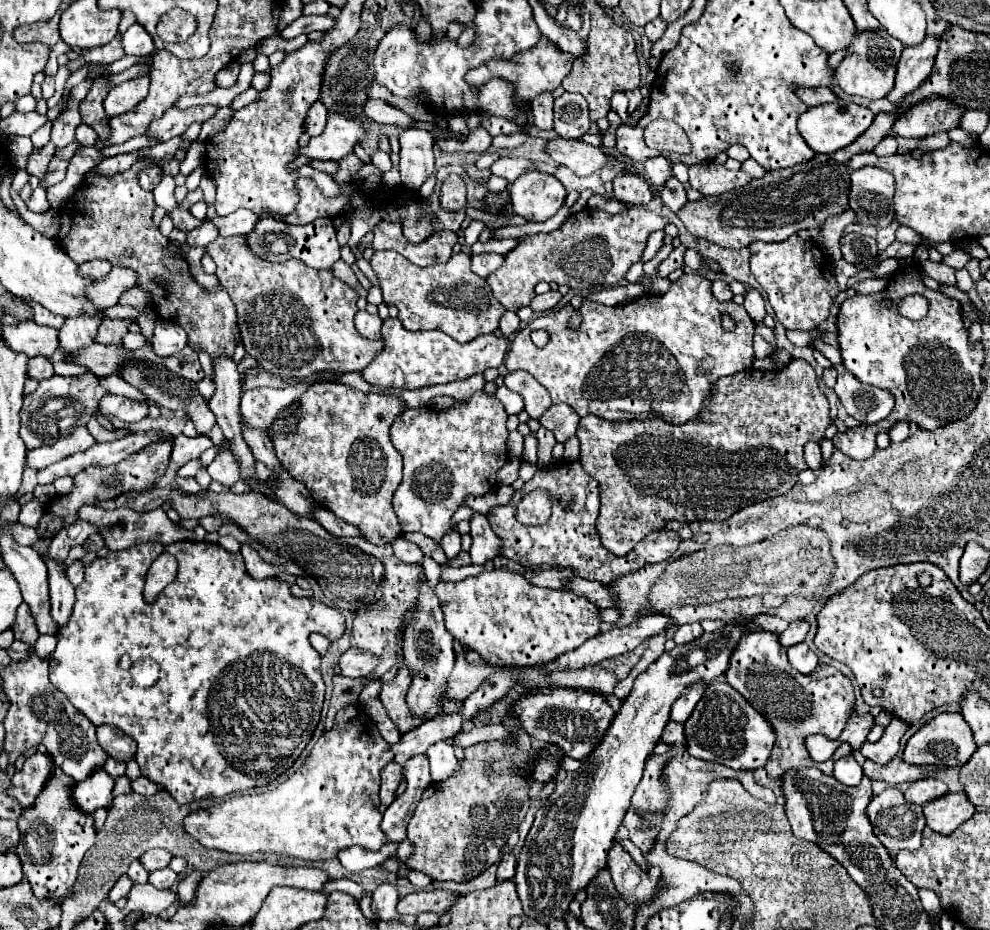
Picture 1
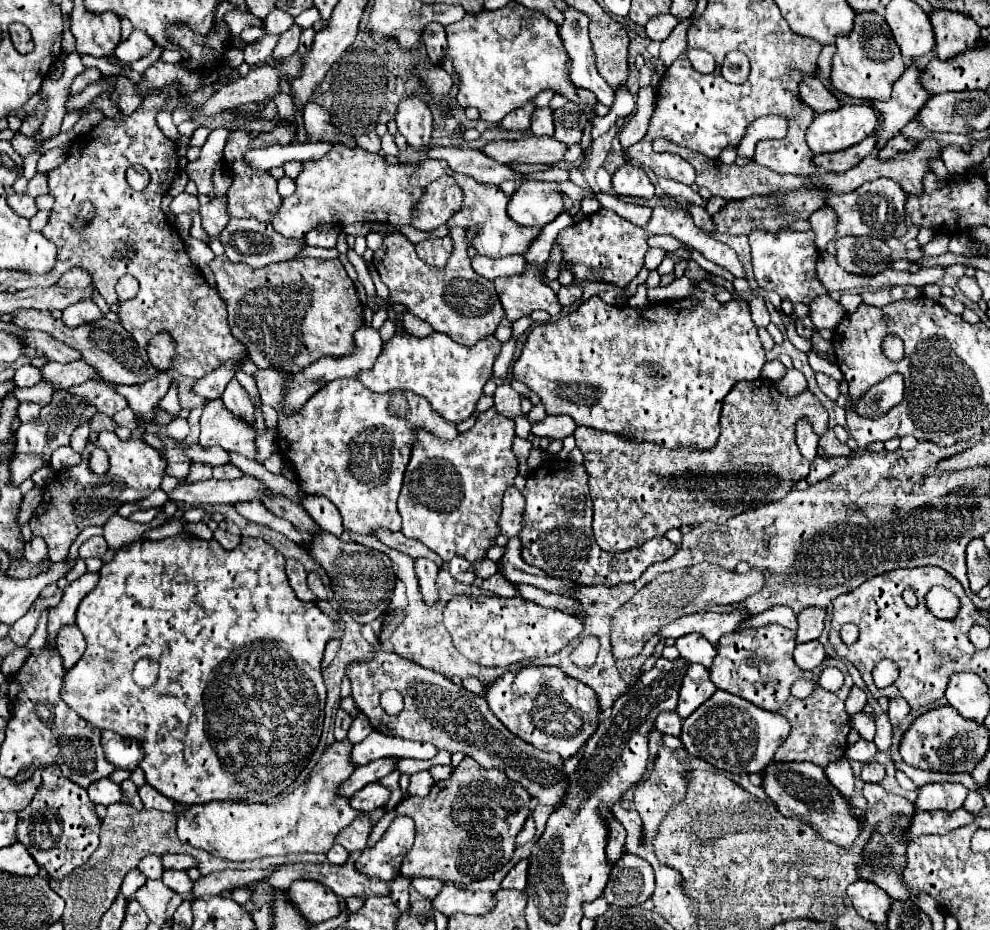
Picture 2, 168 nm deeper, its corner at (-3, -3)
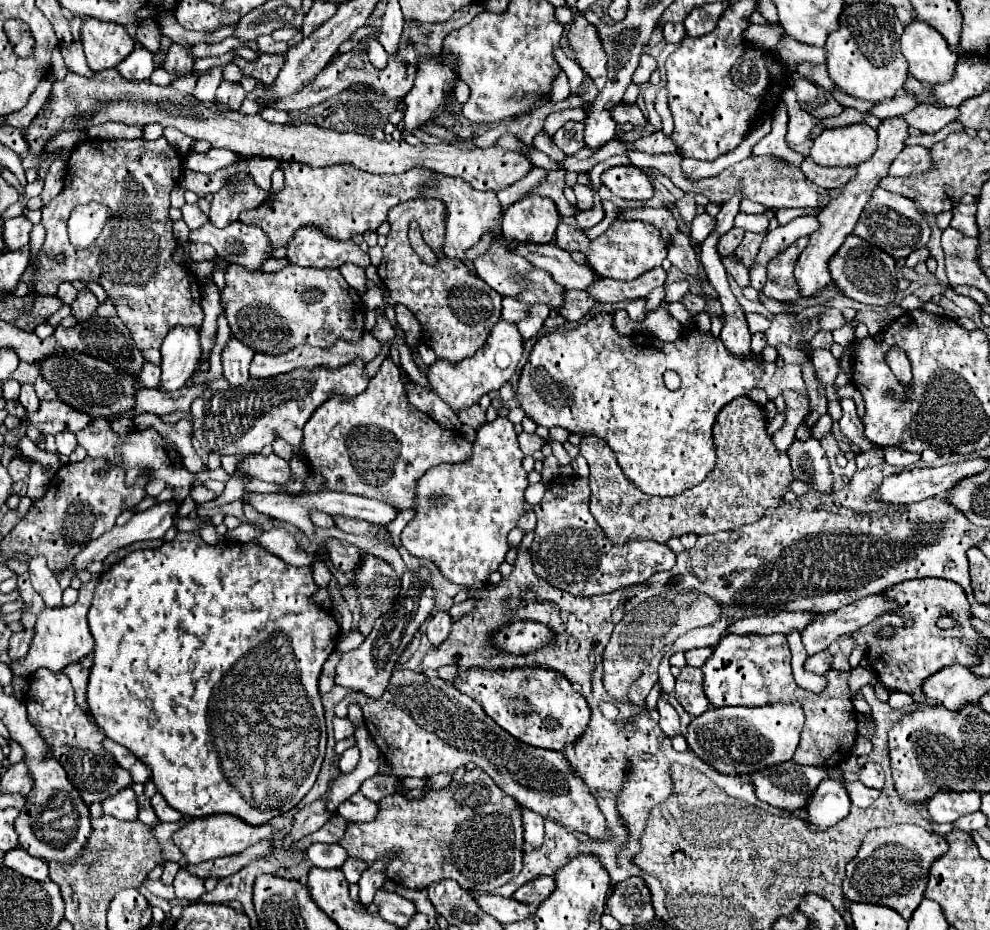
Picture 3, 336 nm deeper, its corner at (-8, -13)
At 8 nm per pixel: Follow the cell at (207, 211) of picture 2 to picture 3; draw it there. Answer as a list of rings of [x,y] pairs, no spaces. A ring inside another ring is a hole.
[[[233,175],[229,183],[225,183],[223,189],[213,195],[209,219],[215,227],[223,229],[225,225],[237,221],[243,211],[257,209],[269,195],[271,193],[257,187],[249,175]]]

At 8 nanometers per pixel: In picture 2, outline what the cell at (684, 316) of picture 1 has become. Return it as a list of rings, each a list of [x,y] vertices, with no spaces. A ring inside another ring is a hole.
[[[696,289],[686,299],[662,301],[662,303],[656,303],[656,305],[650,305],[650,307],[644,307],[644,309],[632,309],[628,305],[622,305],[622,307],[608,305],[598,295],[594,295],[594,297],[586,299],[574,313],[570,313],[570,315],[558,319],[558,321],[536,325],[530,331],[530,335],[524,343],[520,359],[512,365],[512,377],[516,377],[516,381],[522,381],[528,389],[532,389],[540,397],[548,415],[570,415],[576,425],[616,433],[616,435],[636,439],[636,441],[656,443],[656,445],[668,447],[668,449],[692,447],[692,449],[698,449],[698,451],[706,451],[706,449],[712,449],[712,445],[716,445],[716,441],[718,441],[718,435],[720,435],[718,419],[720,419],[720,409],[722,409],[724,397],[730,393],[730,389],[738,381],[758,379],[764,363],[766,363],[764,349],[762,349],[760,339],[758,339],[758,327],[754,325],[754,321],[750,317],[748,301],[732,299],[728,303],[718,303],[712,293],[704,293],[704,291]]]

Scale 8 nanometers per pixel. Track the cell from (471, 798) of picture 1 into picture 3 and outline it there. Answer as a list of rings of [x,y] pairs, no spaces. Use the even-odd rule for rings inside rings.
[[[475,767],[467,771],[459,783],[451,783],[441,791],[431,791],[423,799],[407,801],[403,795],[395,793],[379,801],[379,815],[375,821],[369,823],[349,823],[349,831],[345,839],[339,843],[349,857],[363,859],[367,865],[381,855],[395,853],[395,859],[389,865],[389,879],[409,887],[409,889],[425,889],[437,879],[453,879],[465,891],[475,893],[489,893],[521,871],[521,857],[523,857],[523,819],[521,819],[521,805],[505,795],[485,771]]]

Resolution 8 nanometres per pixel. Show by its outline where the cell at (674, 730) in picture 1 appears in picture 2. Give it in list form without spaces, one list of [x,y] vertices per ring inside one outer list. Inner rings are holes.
[[[668,711],[668,713],[660,713],[660,717],[656,717],[656,729],[660,733],[668,733],[674,737],[680,737],[680,729],[682,729],[682,719],[678,717],[676,711]]]

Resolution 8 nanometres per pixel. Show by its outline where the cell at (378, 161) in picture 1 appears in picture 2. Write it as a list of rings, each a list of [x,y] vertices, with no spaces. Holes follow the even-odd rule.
[[[370,131],[368,135],[360,135],[356,137],[356,145],[366,149],[366,151],[372,151],[372,153],[380,153],[380,137],[376,135],[376,131]]]

